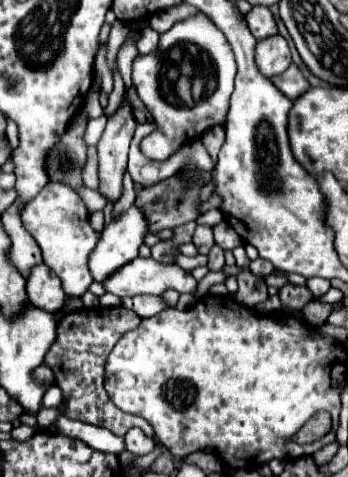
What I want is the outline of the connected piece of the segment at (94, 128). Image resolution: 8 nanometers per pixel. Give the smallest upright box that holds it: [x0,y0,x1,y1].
[85,117,107,147]

